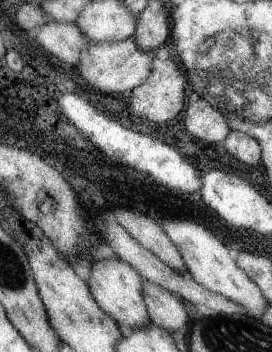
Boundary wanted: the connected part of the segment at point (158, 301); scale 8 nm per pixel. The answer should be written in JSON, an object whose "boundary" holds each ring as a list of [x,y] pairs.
{"boundary":[[[142,279],[144,279],[144,297],[152,323],[169,329],[172,333],[186,327],[190,319],[182,299],[152,280]]]}

